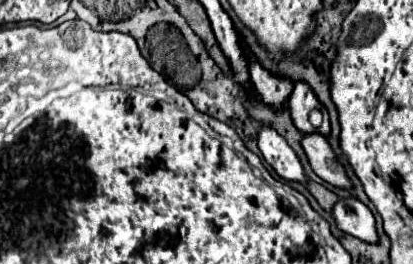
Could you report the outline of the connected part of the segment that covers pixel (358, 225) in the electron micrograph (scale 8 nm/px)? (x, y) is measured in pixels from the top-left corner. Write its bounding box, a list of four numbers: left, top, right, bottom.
[332,198,378,242]

